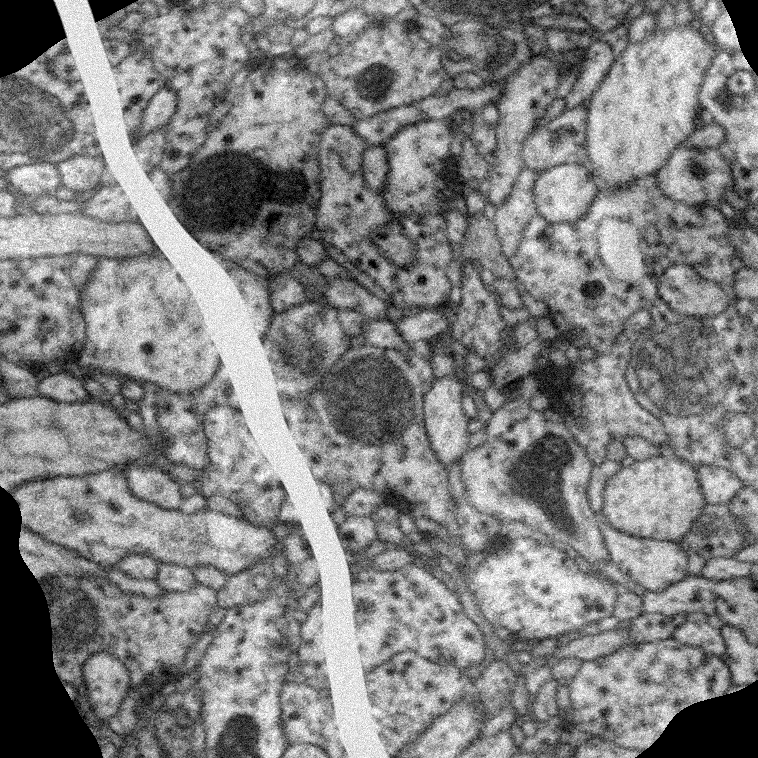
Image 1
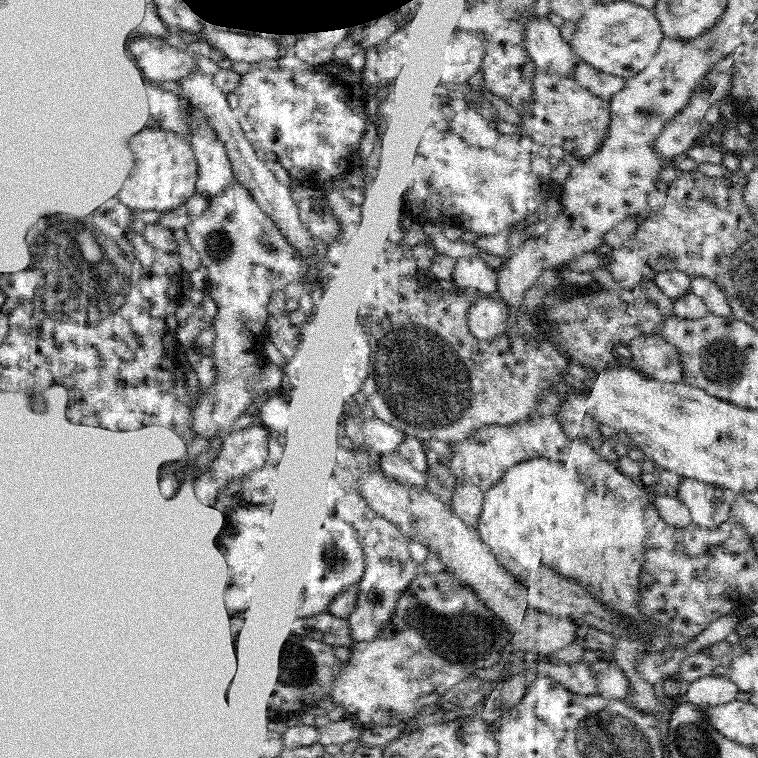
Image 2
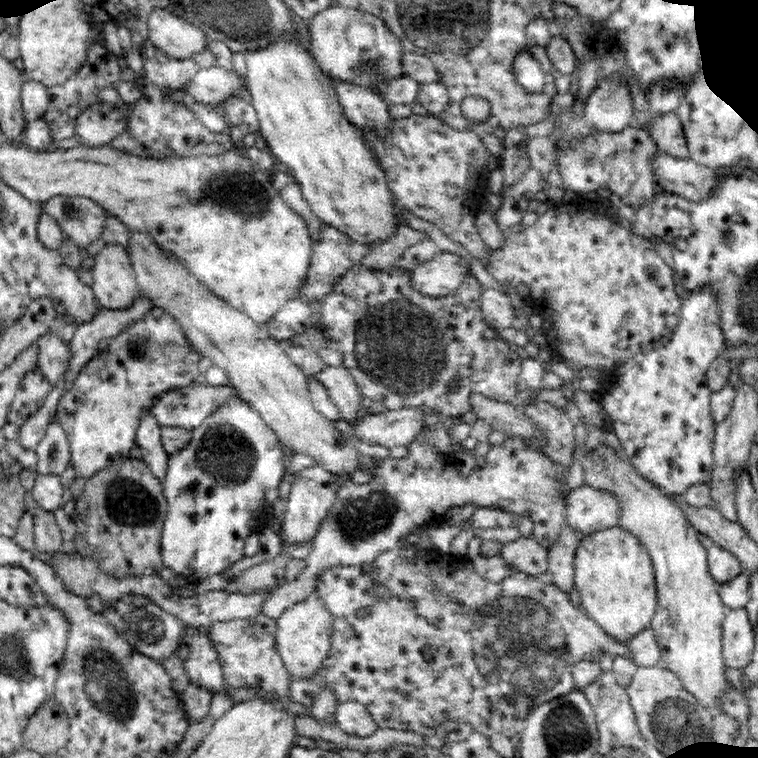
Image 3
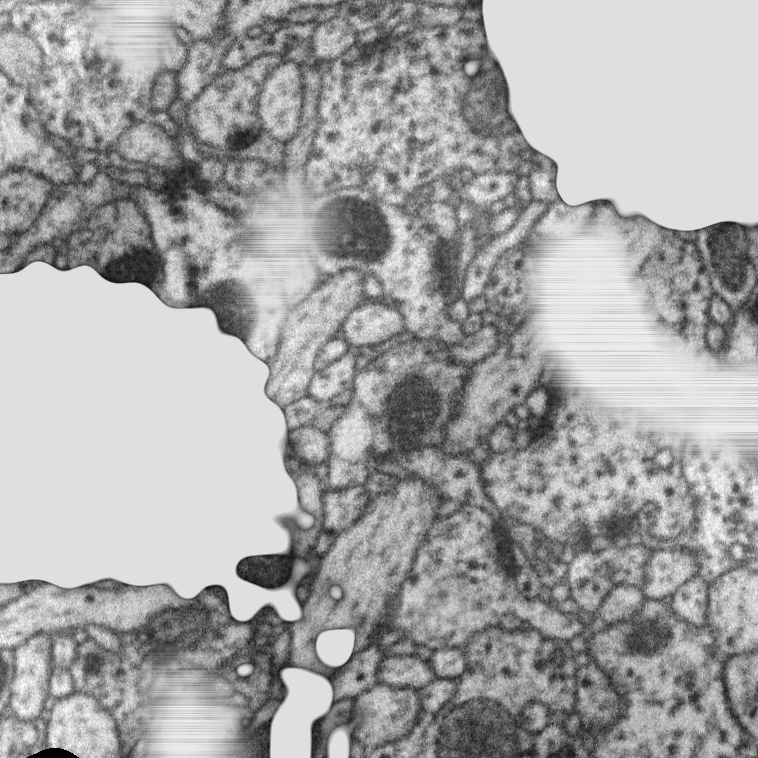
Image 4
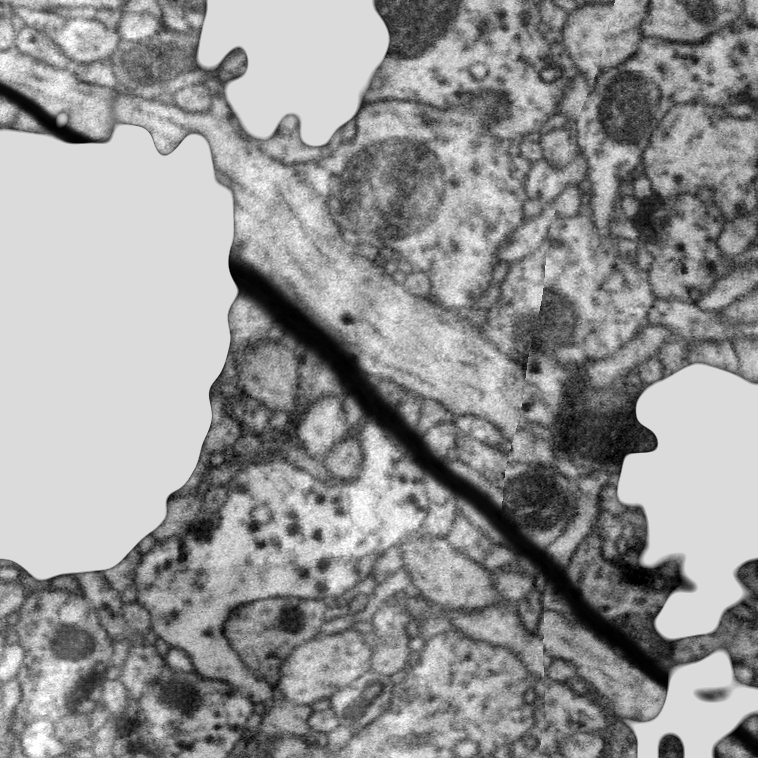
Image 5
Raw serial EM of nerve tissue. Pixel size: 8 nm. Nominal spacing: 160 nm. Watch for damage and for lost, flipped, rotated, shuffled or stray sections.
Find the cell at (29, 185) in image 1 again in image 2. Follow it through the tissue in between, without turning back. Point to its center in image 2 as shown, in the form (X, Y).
(611, 683)

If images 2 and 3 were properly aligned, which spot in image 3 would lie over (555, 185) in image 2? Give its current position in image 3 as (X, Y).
(575, 194)

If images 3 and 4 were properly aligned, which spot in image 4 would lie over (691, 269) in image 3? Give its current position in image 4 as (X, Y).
(700, 462)

